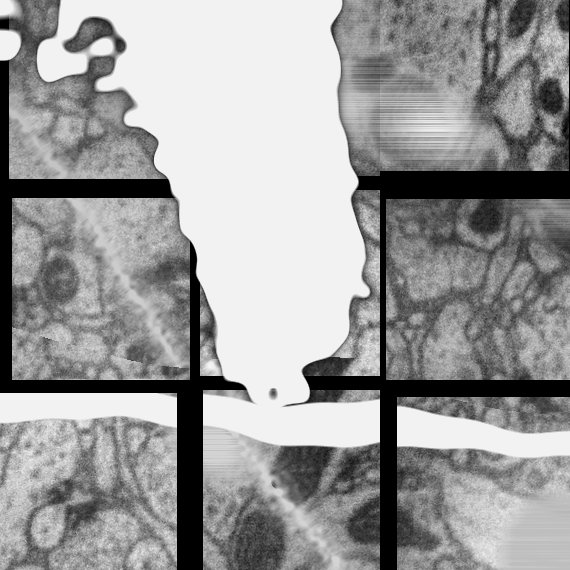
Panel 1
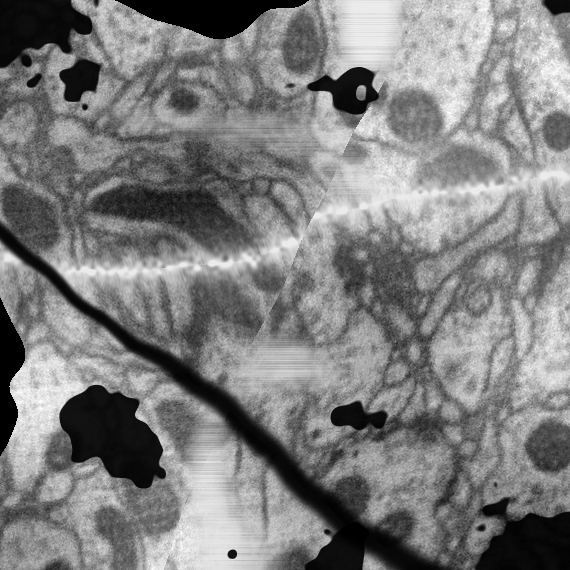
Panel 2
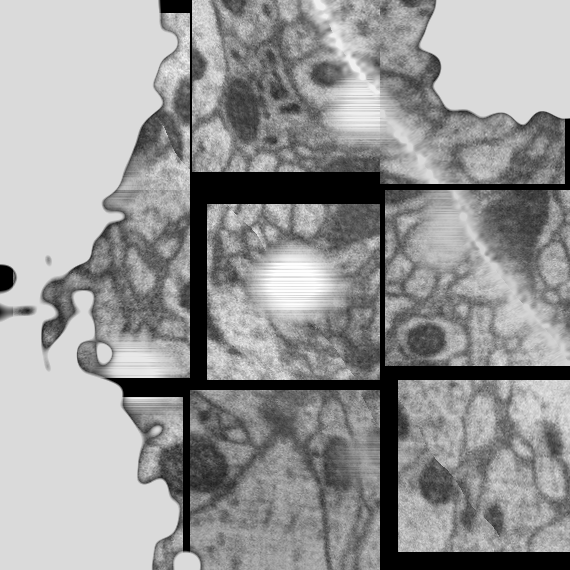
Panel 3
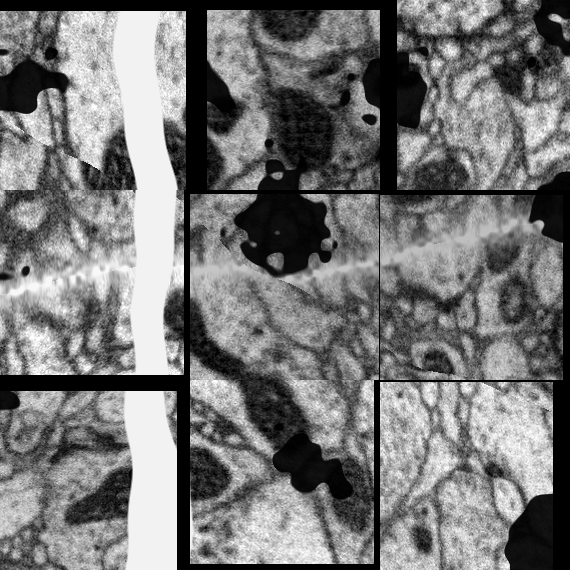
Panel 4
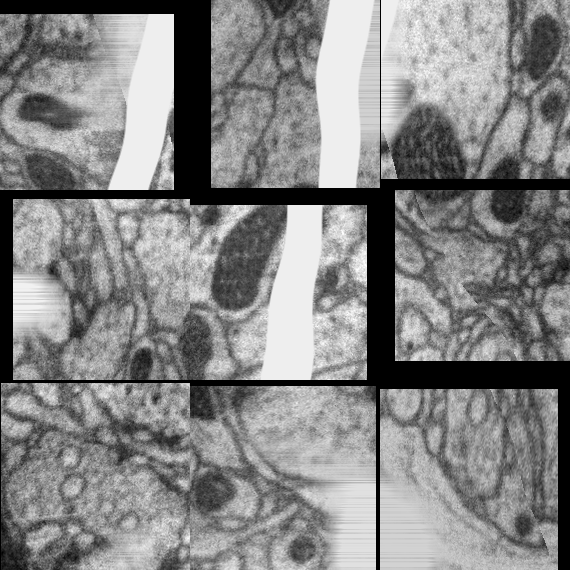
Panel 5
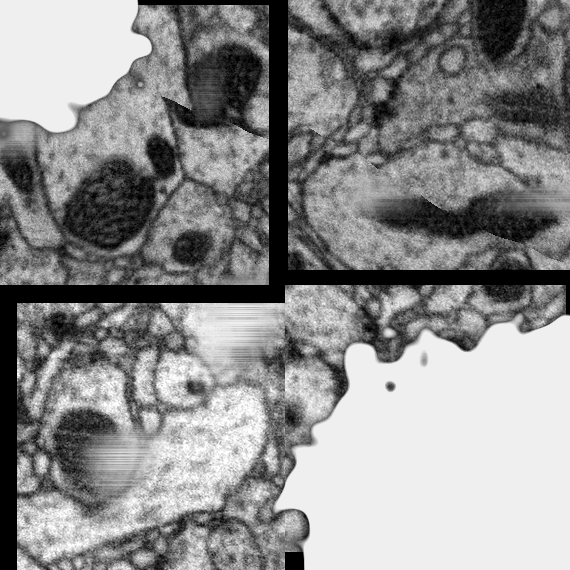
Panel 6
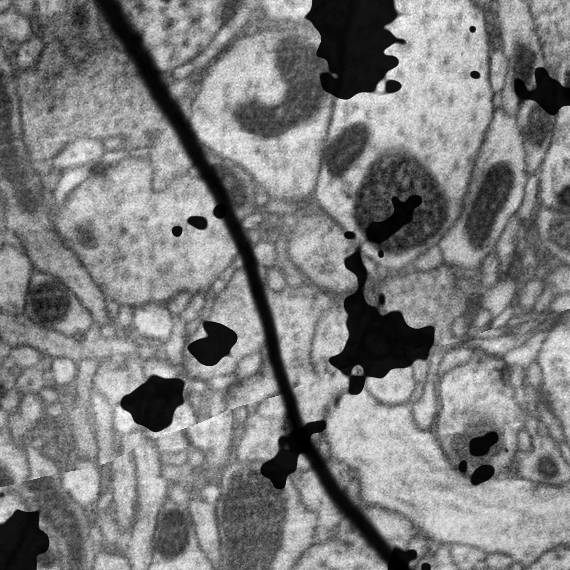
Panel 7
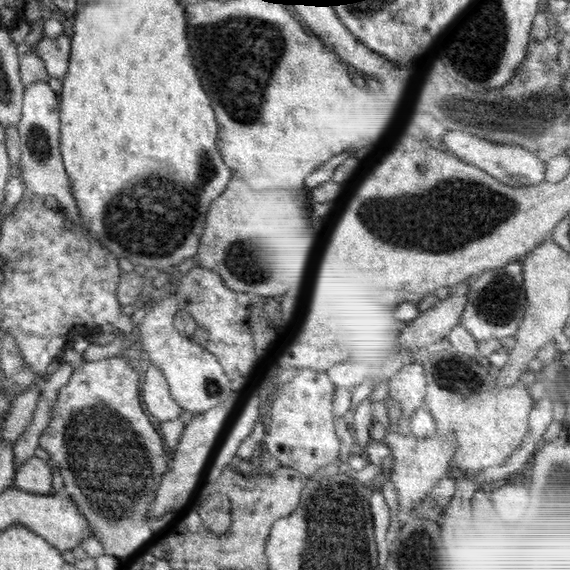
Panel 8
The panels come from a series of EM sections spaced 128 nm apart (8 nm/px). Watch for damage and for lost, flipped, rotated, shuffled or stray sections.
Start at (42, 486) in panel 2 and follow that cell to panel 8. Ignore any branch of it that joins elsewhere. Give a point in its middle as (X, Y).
(508, 501)

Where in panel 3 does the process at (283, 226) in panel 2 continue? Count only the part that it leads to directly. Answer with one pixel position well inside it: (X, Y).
(307, 213)

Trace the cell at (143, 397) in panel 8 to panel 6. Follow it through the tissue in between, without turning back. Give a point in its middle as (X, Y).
(141, 385)

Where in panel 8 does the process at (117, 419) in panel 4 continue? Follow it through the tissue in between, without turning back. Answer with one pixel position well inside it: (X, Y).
(195, 382)

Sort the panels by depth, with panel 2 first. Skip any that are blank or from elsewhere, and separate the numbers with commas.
2, 3, 4, 1, 5, 7, 6, 8

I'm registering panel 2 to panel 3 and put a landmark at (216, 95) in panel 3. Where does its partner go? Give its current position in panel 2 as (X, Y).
(329, 142)

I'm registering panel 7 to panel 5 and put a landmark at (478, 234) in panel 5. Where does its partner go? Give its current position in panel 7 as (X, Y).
(445, 275)

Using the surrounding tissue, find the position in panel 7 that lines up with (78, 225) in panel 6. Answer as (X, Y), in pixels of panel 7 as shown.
(431, 233)

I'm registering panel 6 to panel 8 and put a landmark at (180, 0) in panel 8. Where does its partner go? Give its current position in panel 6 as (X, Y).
(170, 26)

